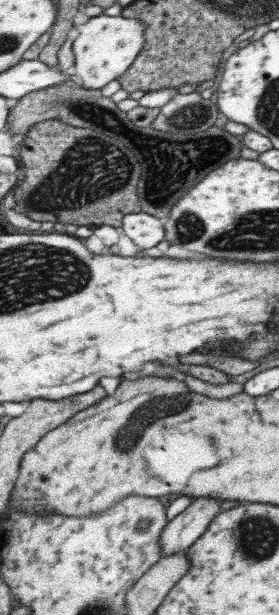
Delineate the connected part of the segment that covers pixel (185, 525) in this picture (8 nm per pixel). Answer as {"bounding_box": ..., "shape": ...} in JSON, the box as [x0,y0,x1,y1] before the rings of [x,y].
{"bounding_box":[160,498,221,556],"shape":[[[193,498],[183,512],[166,521],[160,534],[162,556],[189,548],[189,545],[205,532],[214,516],[220,512],[219,504],[221,500],[217,498]]]}

